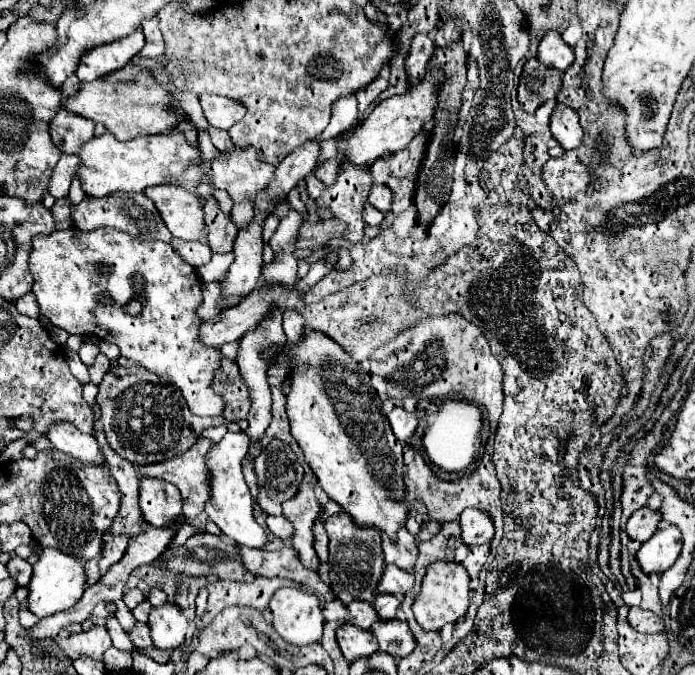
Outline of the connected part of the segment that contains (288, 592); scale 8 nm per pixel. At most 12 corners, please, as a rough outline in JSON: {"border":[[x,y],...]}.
{"border":[[299,586],[279,588],[273,628],[289,644],[323,636],[319,598]]}

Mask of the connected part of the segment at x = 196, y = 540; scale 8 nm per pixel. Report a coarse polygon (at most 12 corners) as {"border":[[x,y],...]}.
{"border":[[201,532],[167,548],[173,574],[247,580],[233,544]]}

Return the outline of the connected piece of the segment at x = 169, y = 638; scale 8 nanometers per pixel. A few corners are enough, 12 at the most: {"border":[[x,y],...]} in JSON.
{"border":[[175,602],[153,608],[155,648],[183,646],[187,618]]}

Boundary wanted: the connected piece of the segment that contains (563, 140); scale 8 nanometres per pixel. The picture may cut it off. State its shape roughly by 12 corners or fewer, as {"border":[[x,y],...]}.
{"border":[[555,106],[549,128],[563,150],[581,146],[579,116]]}

